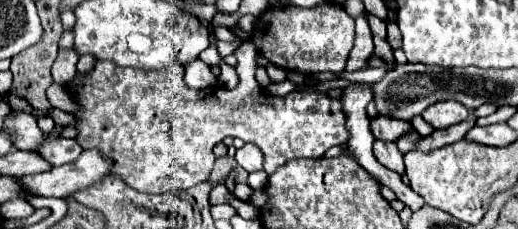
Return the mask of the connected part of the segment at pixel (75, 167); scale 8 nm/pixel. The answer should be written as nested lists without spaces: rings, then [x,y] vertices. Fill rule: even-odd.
[[[85,150],[81,156],[65,166],[51,168],[41,174],[21,176],[17,184],[21,192],[27,196],[51,196],[51,198],[65,198],[77,192],[77,188],[87,188],[89,184],[105,178],[109,174],[111,160],[103,158],[97,150]]]

